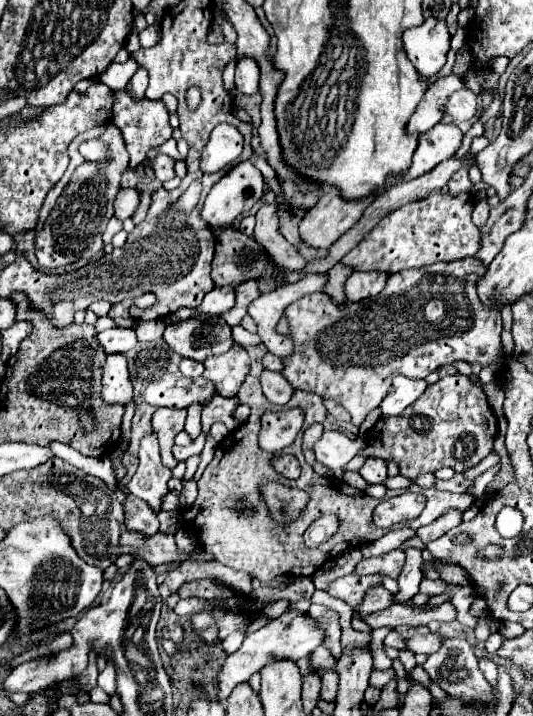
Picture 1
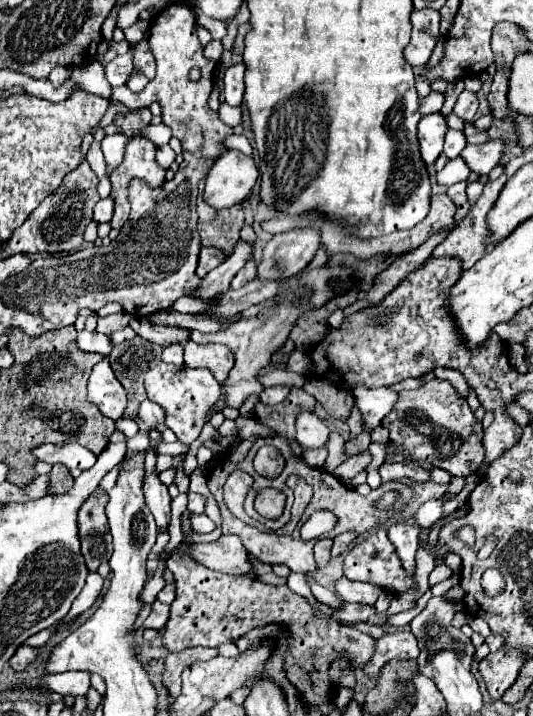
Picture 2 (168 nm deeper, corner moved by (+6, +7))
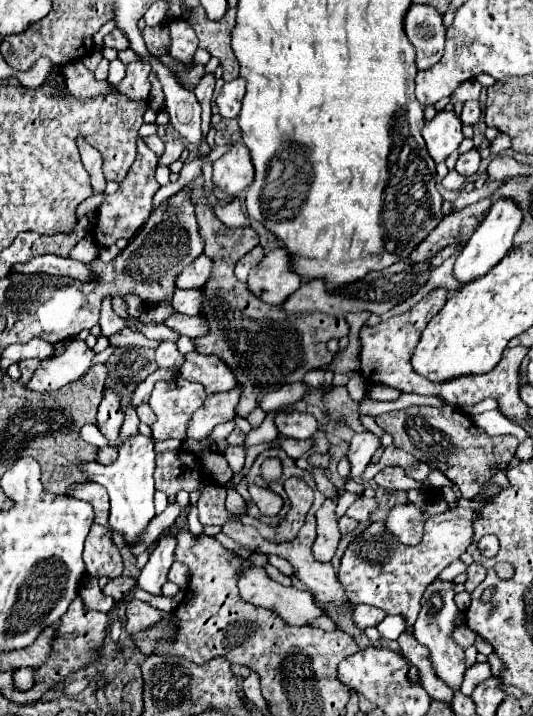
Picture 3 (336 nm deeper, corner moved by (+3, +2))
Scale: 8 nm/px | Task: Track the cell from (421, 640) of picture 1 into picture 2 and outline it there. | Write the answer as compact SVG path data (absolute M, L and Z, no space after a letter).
M407 629L395 631L395 633L385 633L383 637L377 639L375 655L365 665L367 677L379 675L379 669L391 659L417 659L417 653L419 653L417 639Z

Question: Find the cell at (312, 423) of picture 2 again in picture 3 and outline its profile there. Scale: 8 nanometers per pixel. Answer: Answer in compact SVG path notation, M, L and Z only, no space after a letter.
M278 410L274 424L276 424L278 434L296 438L296 440L308 440L318 430L316 418L312 414L302 414L298 410L292 410L292 412Z

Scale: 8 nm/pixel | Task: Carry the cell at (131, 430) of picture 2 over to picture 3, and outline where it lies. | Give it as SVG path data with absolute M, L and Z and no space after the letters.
M86 424L86 426L82 426L82 428L80 428L80 438L82 438L84 442L88 442L88 444L95 445L99 448L108 445L108 441L94 424Z

